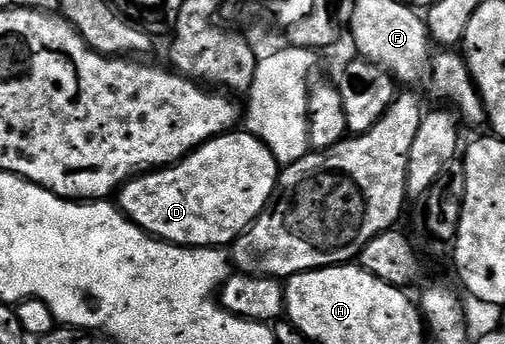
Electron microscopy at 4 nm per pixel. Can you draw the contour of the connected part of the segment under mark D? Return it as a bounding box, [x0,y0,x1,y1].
[116,131,280,249]

